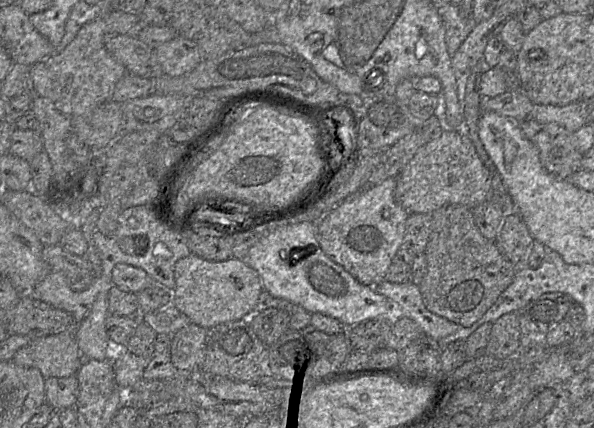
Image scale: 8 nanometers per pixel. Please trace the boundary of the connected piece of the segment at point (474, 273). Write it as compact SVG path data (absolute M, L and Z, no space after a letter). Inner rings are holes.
M444 205L432 213L431 233L424 254L427 272L419 285L424 305L460 327L476 323L516 274L516 266L499 253L494 241L481 235L472 210L464 205Z

